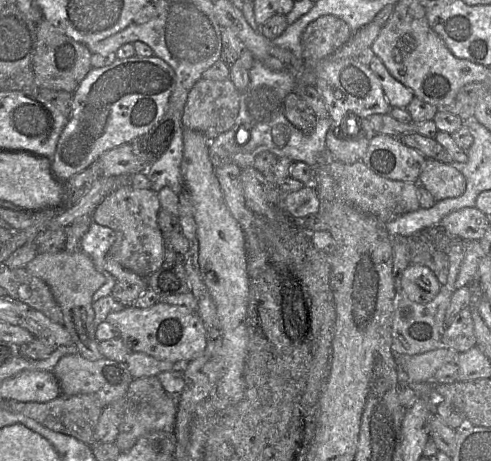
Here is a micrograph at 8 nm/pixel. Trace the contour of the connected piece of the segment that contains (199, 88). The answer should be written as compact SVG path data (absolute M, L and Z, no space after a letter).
M201 78L188 93L183 114L185 128L193 129L213 140L230 130L239 113L239 92L230 78L222 81Z

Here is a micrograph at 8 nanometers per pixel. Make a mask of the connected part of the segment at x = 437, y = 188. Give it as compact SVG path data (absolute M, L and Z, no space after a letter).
M426 159L419 185L424 186L439 201L462 195L466 188L466 179L457 164Z

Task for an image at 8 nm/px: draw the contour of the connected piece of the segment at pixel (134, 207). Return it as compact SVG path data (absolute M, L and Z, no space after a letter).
M128 184L108 194L92 213L93 222L111 228L116 234L109 255L123 268L143 278L148 278L165 262L163 235L157 223L160 210L157 192L135 189Z

